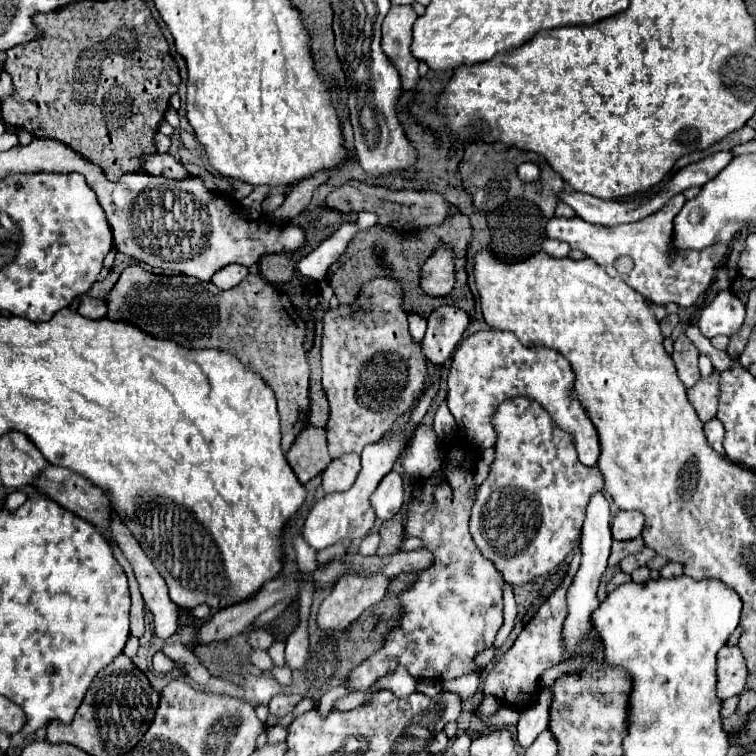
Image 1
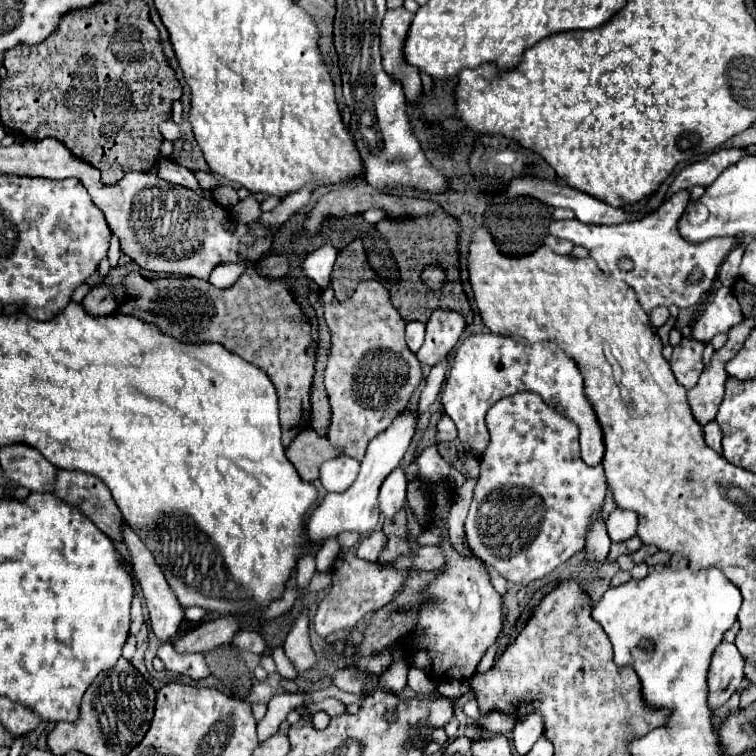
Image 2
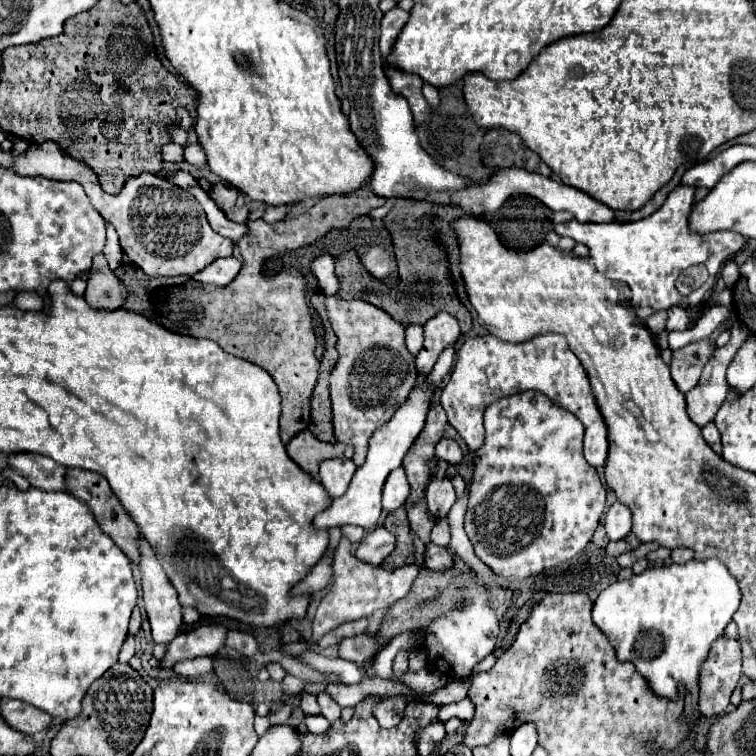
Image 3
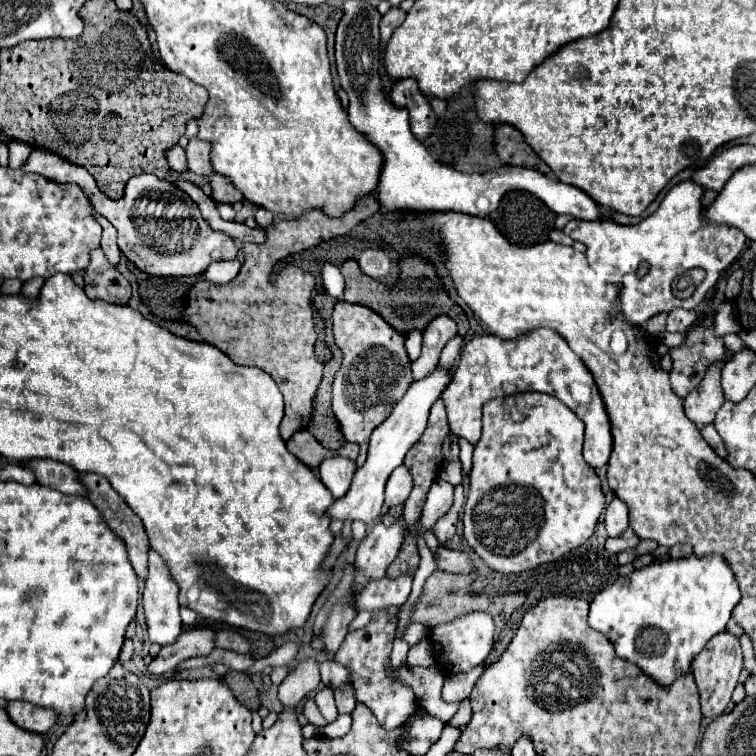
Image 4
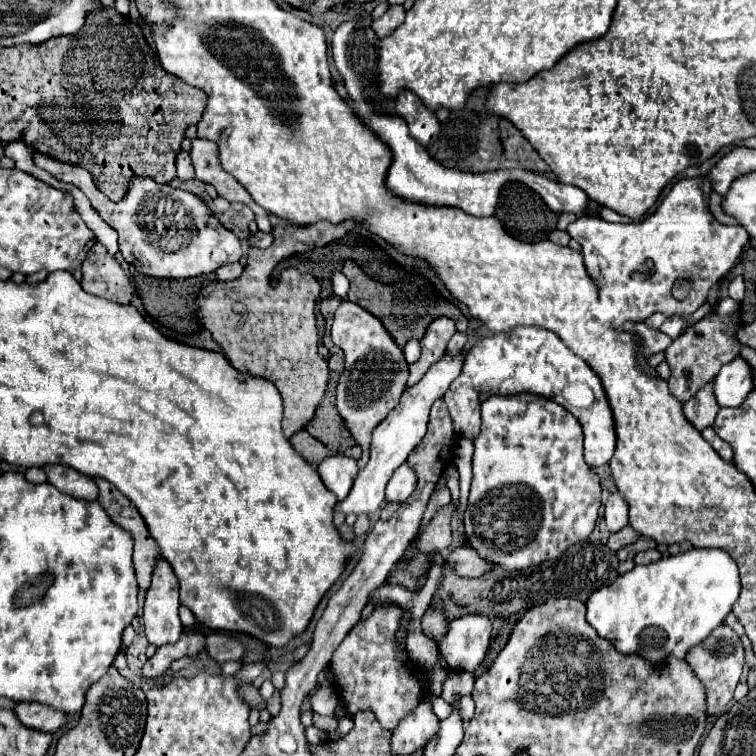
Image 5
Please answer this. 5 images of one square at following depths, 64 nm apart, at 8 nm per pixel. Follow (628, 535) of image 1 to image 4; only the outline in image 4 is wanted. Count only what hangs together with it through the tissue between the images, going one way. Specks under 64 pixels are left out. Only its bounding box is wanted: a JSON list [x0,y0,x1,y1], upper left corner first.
[604,498,628,538]

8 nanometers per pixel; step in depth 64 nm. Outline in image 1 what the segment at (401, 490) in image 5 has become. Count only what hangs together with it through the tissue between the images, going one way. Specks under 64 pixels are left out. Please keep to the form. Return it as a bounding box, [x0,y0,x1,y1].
[370,470,404,520]

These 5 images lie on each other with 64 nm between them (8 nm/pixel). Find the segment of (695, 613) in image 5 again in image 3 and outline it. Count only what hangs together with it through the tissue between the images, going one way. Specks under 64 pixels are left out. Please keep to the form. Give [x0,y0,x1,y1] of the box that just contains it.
[592,560,740,742]

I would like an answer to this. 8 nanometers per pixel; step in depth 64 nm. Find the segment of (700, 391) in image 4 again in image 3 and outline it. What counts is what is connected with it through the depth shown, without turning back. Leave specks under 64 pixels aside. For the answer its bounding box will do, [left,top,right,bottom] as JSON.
[686,324,750,428]

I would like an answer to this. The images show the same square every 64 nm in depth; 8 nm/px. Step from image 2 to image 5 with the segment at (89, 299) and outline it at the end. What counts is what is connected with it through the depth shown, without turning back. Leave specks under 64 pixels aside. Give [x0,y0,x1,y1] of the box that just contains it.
[82,242,132,304]

